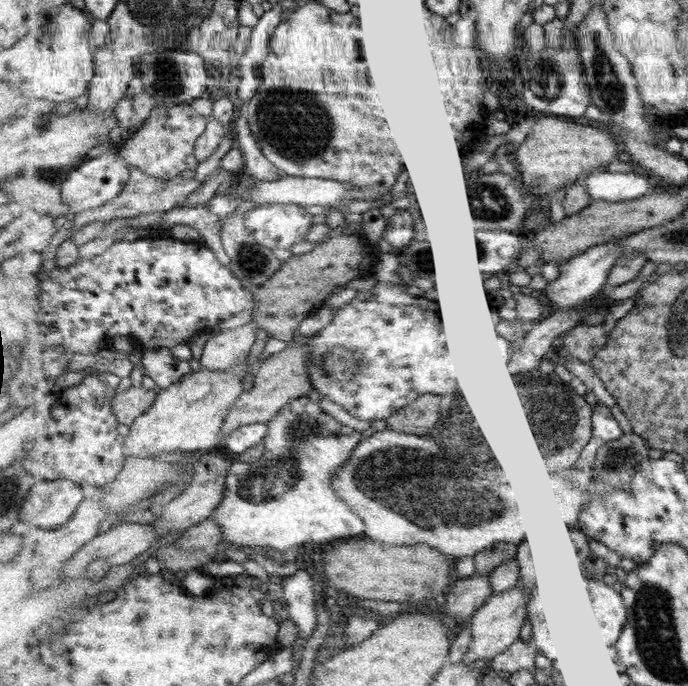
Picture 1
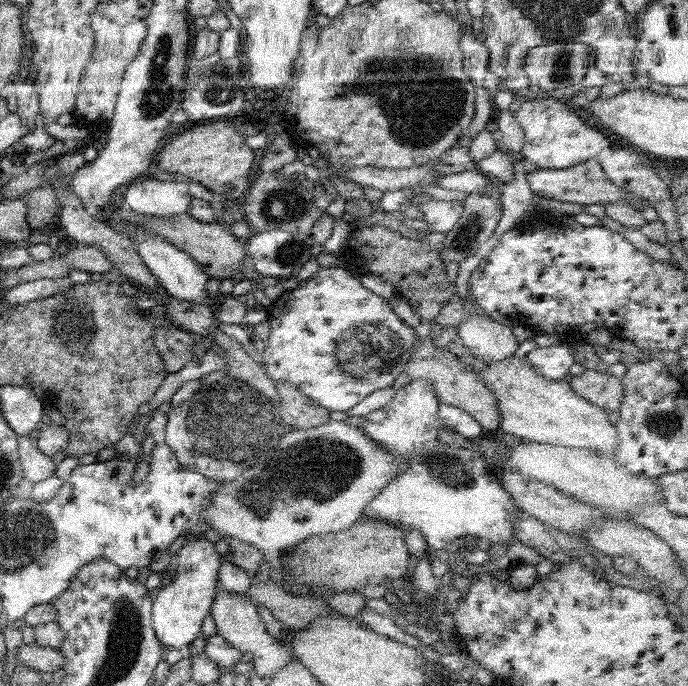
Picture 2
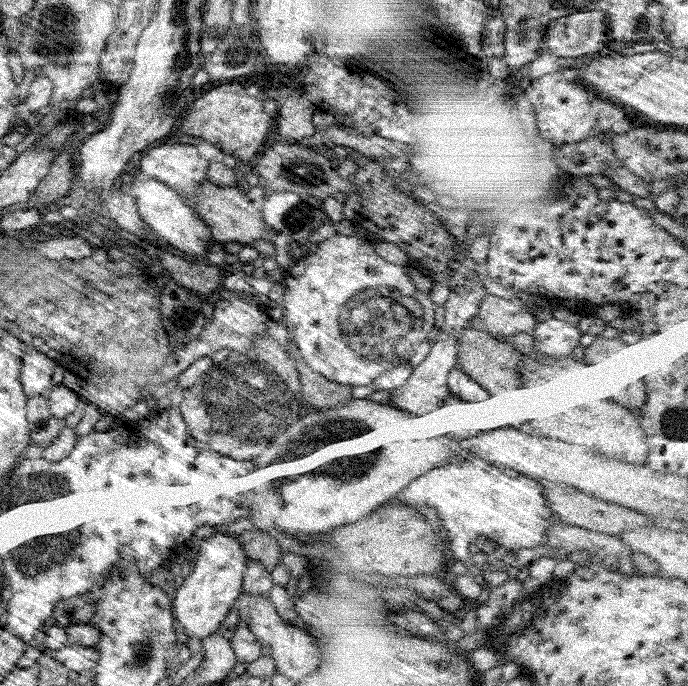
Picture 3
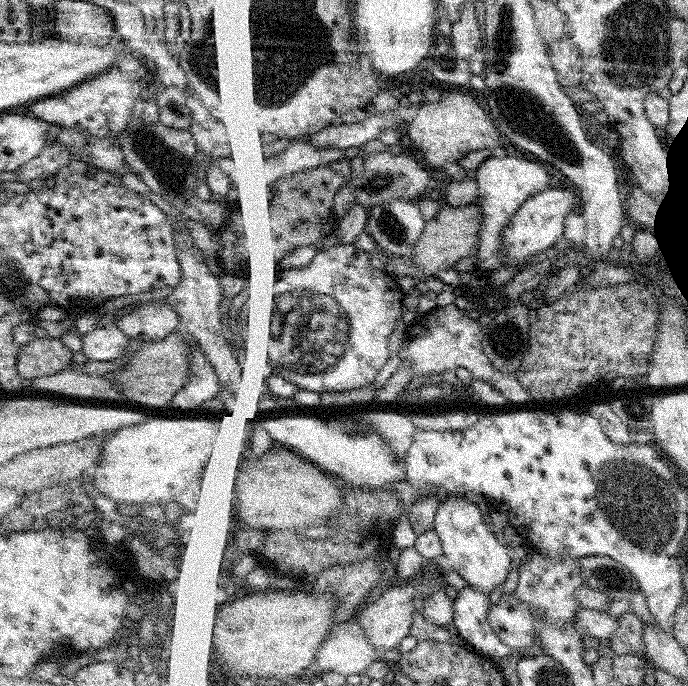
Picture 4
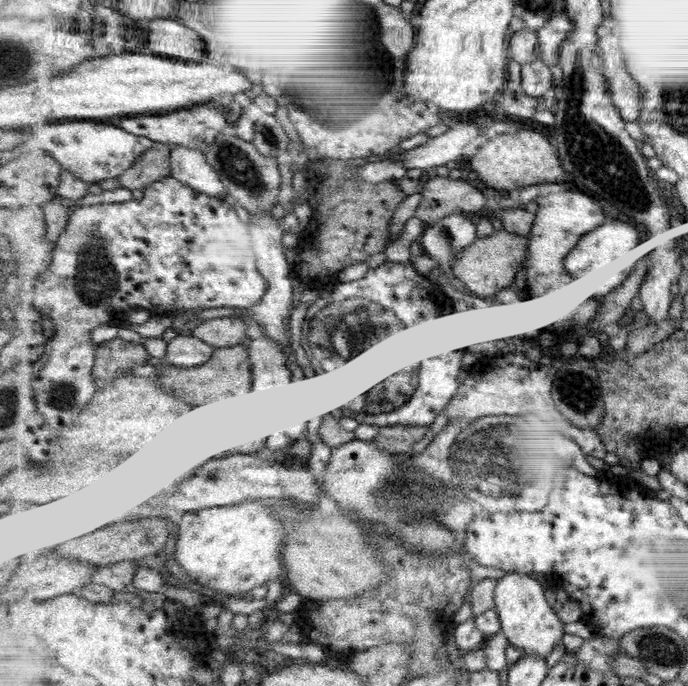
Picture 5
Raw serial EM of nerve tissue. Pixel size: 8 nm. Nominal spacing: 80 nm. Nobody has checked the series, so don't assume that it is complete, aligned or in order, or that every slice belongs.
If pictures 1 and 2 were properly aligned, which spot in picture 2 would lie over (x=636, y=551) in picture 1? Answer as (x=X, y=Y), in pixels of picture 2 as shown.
(x=130, y=557)

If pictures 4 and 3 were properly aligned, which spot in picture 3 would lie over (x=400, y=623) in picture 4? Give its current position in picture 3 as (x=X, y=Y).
(x=289, y=661)

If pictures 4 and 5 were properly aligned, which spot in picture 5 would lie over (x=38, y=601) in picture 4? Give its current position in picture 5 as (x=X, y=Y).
(x=116, y=666)

